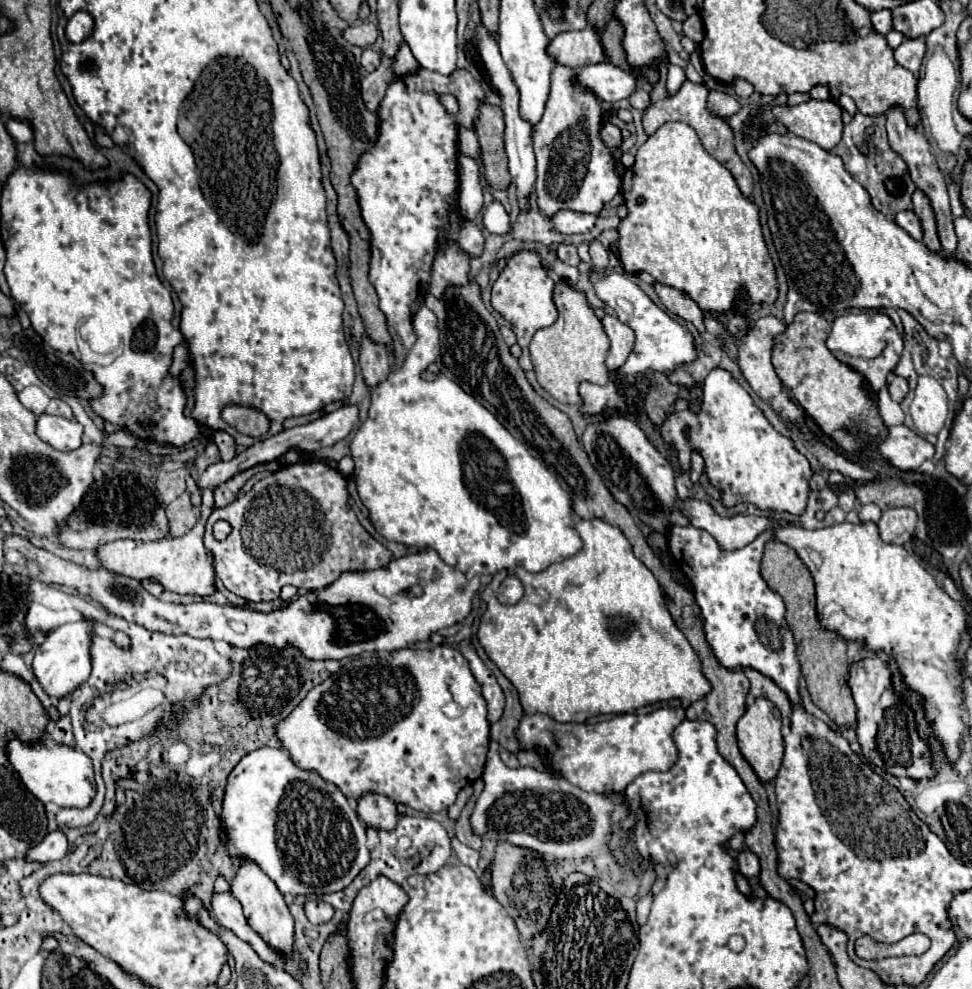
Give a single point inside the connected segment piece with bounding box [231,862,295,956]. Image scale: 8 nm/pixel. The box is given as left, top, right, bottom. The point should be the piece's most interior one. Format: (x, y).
(264, 907)

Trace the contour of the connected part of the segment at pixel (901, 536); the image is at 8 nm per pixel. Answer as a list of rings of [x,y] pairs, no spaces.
[[[889,508],[883,512],[879,520],[879,534],[883,542],[889,544],[905,544],[915,534],[917,512],[913,508]]]

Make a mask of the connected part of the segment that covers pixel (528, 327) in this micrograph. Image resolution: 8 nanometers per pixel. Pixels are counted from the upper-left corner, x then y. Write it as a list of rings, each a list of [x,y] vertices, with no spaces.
[[[521,250],[517,252],[507,268],[499,274],[497,282],[493,284],[493,294],[491,294],[491,306],[511,324],[513,332],[517,334],[517,344],[523,348],[523,354],[519,356],[519,364],[523,370],[531,370],[531,358],[529,358],[529,342],[533,334],[539,328],[551,326],[557,320],[557,308],[553,302],[553,286],[555,282],[545,274],[541,258],[533,252]]]

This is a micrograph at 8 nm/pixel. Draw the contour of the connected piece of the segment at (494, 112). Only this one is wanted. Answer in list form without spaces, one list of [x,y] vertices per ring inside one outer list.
[[[485,102],[479,108],[479,118],[475,122],[475,130],[479,136],[481,152],[483,152],[483,166],[485,166],[485,180],[491,188],[507,190],[511,184],[511,176],[507,170],[507,156],[503,148],[503,112],[499,106]]]

